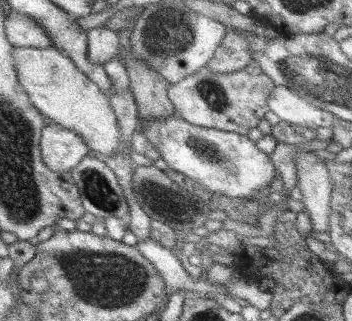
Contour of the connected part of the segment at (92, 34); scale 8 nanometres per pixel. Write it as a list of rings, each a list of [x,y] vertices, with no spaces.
[[[99,26],[87,32],[87,54],[90,64],[103,66],[118,56],[119,34],[111,28]]]

